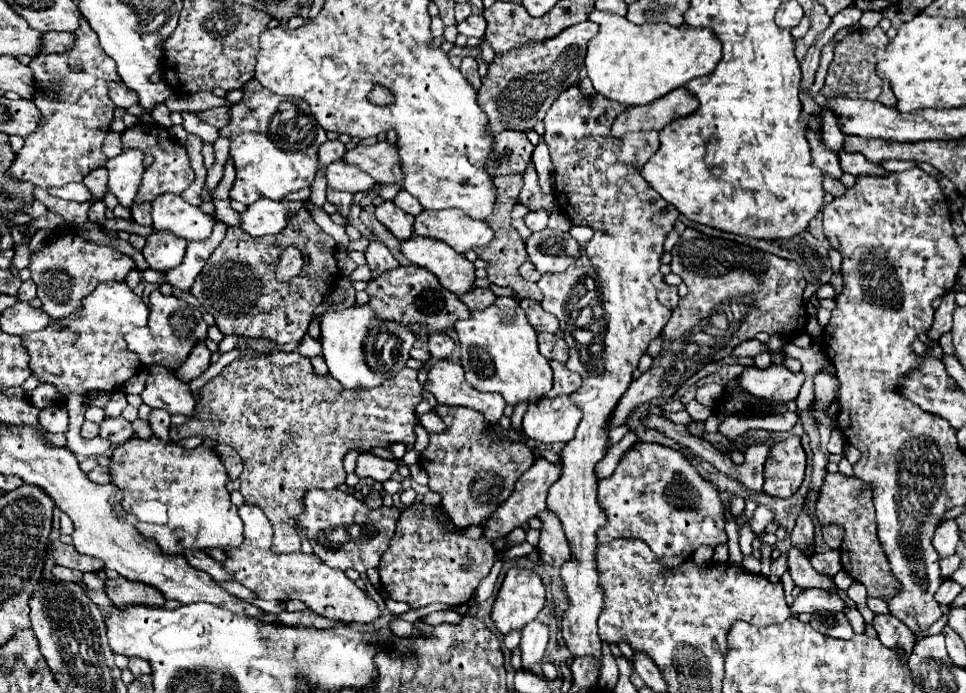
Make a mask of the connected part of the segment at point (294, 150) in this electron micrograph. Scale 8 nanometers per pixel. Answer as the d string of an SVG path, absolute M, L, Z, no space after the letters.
M254 78L244 86L244 98L238 104L230 106L230 124L226 128L222 128L220 134L230 138L230 154L234 158L234 166L236 166L236 182L230 190L230 200L238 200L246 206L254 204L260 198L282 200L284 196L308 186L316 176L318 148L322 142L328 140L326 132L314 120L308 104L304 104L304 100L268 92L268 88L264 88Z

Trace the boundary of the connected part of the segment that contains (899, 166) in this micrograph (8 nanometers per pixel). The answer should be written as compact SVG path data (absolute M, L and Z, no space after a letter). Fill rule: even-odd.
M884 160L880 165L888 172L903 172L916 166L914 161Z

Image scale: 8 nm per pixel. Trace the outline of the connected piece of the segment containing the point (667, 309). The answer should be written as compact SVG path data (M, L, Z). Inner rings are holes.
M574 84L566 92L562 92L556 102L550 106L544 122L546 132L544 140L550 148L550 158L554 166L554 196L558 206L566 212L566 216L572 220L572 224L582 224L594 228L594 238L590 244L580 248L580 258L566 268L562 274L544 274L538 286L542 288L544 300L542 308L546 312L552 312L560 320L560 328L564 330L564 340L568 342L570 356L566 362L566 368L578 372L582 376L582 386L570 396L570 400L584 412L582 422L576 428L574 438L566 444L562 450L562 462L564 472L558 482L552 484L548 492L548 510L558 516L562 522L562 528L566 532L572 558L568 564L562 566L560 576L564 580L564 592L570 602L568 610L562 616L562 636L566 640L566 646L570 648L572 656L600 656L602 640L598 636L598 616L604 610L604 590L600 588L600 572L596 568L596 532L602 528L602 524L608 522L604 516L604 508L600 508L598 496L596 496L596 476L594 466L604 458L606 454L606 442L608 434L604 432L604 424L608 416L612 414L612 408L618 404L622 394L628 390L632 382L632 372L638 366L638 360L646 354L648 344L660 336L662 328L668 324L670 314L674 306L678 304L678 288L664 282L664 276L660 274L660 256L664 252L664 240L674 230L676 220L680 218L680 212L672 204L668 204L656 190L652 190L644 178L640 176L640 168L652 158L652 154L658 150L658 132L632 132L624 136L622 140L608 134L608 110L624 110L622 104L616 104L604 96L594 96L590 102L584 100L580 88ZM590 306L592 314L598 322L598 332L594 334L590 344L580 344L574 338L576 330L576 318L580 316L580 310Z

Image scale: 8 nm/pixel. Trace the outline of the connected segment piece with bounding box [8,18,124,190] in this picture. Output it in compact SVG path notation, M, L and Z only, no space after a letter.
M80 18L80 28L74 36L76 44L68 52L38 54L28 64L36 84L36 96L32 96L32 102L40 108L42 118L40 128L24 138L24 146L16 154L8 172L42 190L82 182L90 170L106 164L108 158L102 154L100 146L110 130L116 110L116 104L112 104L108 96L108 84L124 84L116 72L116 64L108 54L104 54L96 32L92 32L84 18Z

